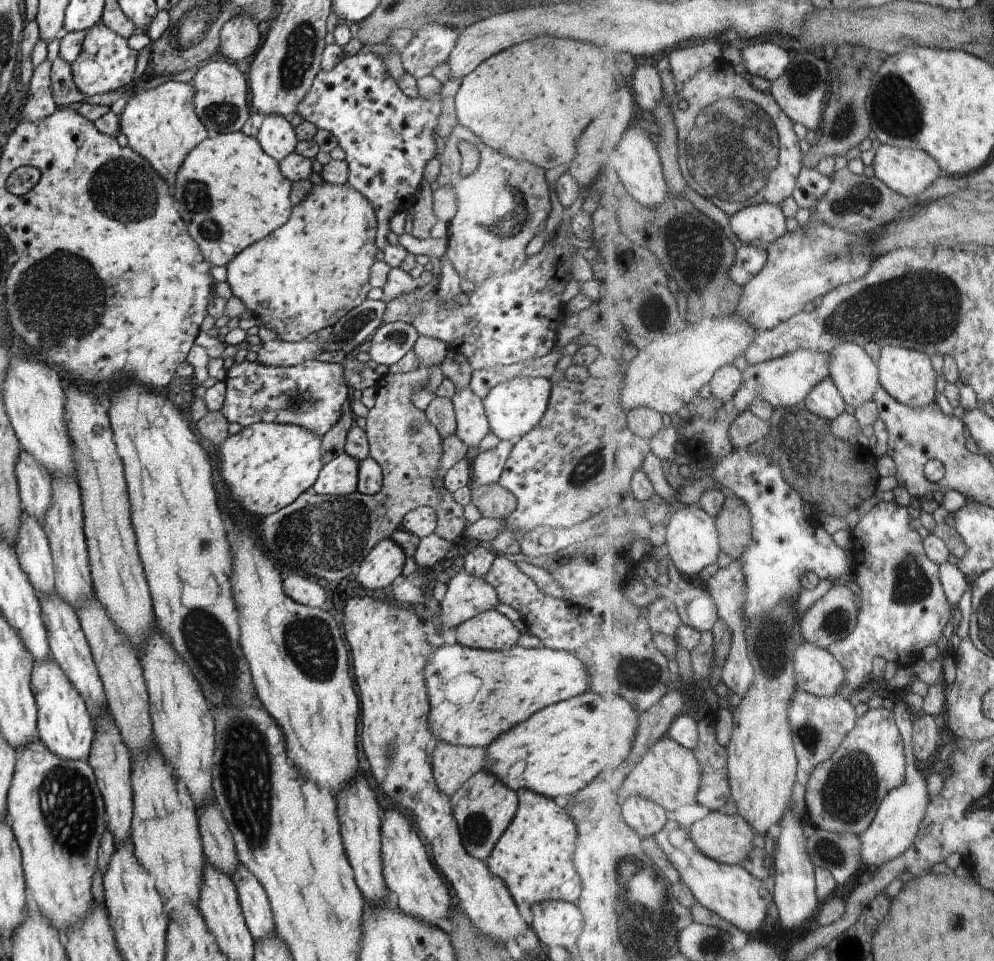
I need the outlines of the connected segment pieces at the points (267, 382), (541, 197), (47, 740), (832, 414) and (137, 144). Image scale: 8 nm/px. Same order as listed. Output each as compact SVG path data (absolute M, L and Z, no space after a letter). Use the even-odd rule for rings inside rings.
M317 359L302 362L293 367L266 366L260 362L244 360L234 363L226 373L226 398L221 408L229 422L238 422L243 427L257 422L280 422L296 424L323 437L342 416L344 402L351 400L352 390L344 382L344 368L340 363L328 363Z
M460 123L444 139L437 181L440 188L454 188L457 210L447 228L447 248L442 258L451 263L461 281L470 280L478 286L490 276L518 270L524 264L526 246L545 229L554 205L553 190L546 182L545 169L500 154ZM462 141L470 142L480 153L478 167L467 177L460 174L457 146Z
M53 657L34 662L30 688L36 700L38 736L44 746L48 746L48 750L62 760L88 760L94 742L93 719L84 698L78 694Z
M832 376L816 386L805 401L810 410L834 421L848 410L849 404Z
M168 80L156 88L134 92L122 110L119 123L121 132L128 138L127 146L150 162L160 178L168 184L170 191L188 152L208 138L206 127L196 114L192 82Z

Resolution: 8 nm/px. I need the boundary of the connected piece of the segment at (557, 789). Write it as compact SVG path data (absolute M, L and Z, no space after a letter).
M584 692L582 696L558 702L536 712L522 724L498 736L485 748L486 764L483 768L516 792L524 788L548 798L574 794L584 788L592 778L596 778L602 770L616 770L632 756L642 726L642 715L643 713L623 696L600 696L594 692Z

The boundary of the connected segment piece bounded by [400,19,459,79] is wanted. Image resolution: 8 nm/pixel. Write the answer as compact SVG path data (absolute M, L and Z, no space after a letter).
M431 19L400 52L405 72L415 79L431 75L436 66L448 60L458 35L458 30Z

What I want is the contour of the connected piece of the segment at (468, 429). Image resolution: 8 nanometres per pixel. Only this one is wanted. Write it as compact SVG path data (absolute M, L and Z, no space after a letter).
M469 386L455 390L453 402L457 422L456 436L467 446L478 446L490 432L490 425L483 407L483 399L476 396Z

